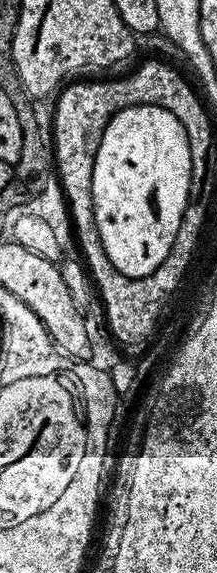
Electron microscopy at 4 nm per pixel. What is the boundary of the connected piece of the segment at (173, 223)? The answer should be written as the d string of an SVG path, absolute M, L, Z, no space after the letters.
M153 105L123 109L107 125L99 141L93 171L93 202L91 219L97 224L104 258L129 279L145 279L152 275L169 254L172 241L179 230L185 207L191 202L189 186L195 172L188 148L187 133L175 113Z

